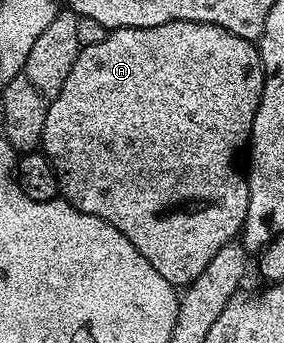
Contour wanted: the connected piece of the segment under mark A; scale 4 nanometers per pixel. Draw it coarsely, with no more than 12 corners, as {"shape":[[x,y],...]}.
{"shape":[[258,44],[80,48],[41,152],[62,200],[186,287],[247,218]]}

